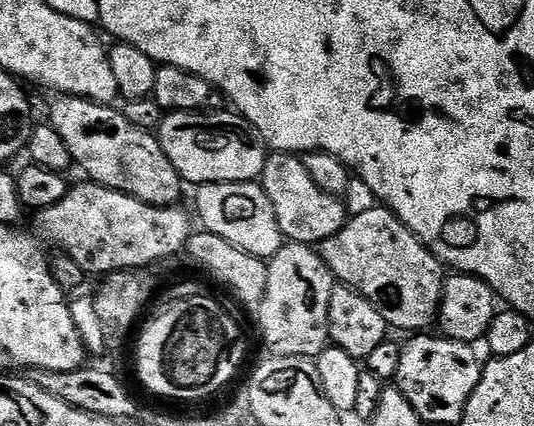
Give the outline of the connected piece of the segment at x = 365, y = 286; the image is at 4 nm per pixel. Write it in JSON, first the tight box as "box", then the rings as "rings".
{"box":[320,206,447,334],"rings":[[[385,206],[370,208],[359,216],[351,215],[342,229],[332,238],[322,241],[320,251],[324,262],[332,270],[335,281],[339,285],[354,288],[364,298],[368,298],[380,310],[391,329],[403,328],[406,334],[414,334],[426,330],[430,323],[439,319],[439,308],[442,304],[442,291],[446,284],[447,273],[444,265],[430,249],[419,240],[411,228],[396,213]]]}

